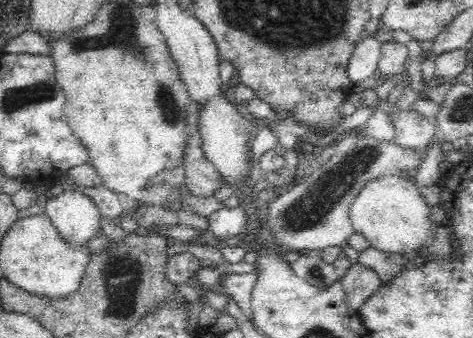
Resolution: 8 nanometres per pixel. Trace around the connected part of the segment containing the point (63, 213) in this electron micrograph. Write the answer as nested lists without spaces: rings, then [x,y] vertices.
[[[64,191],[47,200],[45,214],[50,217],[64,243],[72,248],[87,246],[102,230],[98,207],[80,192]]]

